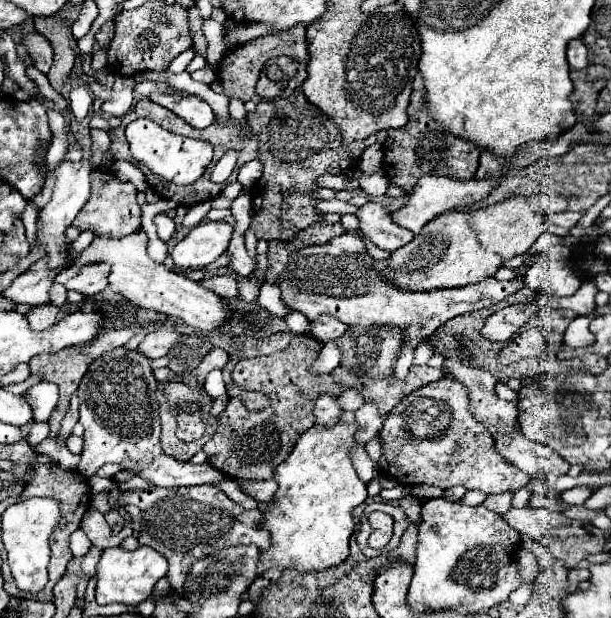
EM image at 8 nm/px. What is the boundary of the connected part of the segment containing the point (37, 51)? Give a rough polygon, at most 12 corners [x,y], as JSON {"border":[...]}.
{"border":[[38,32],[22,38],[34,66],[48,74],[54,64],[50,42]]}

